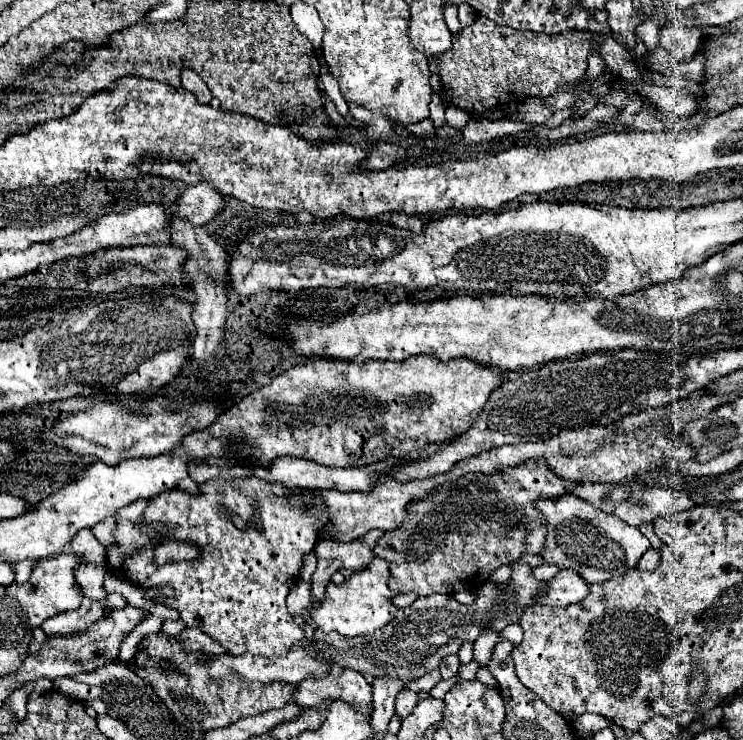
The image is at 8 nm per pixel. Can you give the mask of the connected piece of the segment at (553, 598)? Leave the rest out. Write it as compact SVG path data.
M562 569L556 579L548 581L546 593L540 595L540 605L552 605L552 607L564 607L576 601L582 601L588 591L588 583L578 577L572 569Z

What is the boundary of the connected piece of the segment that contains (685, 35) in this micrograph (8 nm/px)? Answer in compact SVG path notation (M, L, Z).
M666 27L660 33L660 41L664 47L668 47L672 53L678 51L682 59L690 59L696 49L702 45L702 29L700 27Z

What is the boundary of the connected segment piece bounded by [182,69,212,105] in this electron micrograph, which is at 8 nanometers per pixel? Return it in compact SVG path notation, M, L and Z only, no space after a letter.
M184 69L182 71L182 87L188 89L200 103L206 103L208 105L212 101L212 93L206 87L206 83L202 83L202 79L198 79L196 73L190 71L190 69Z

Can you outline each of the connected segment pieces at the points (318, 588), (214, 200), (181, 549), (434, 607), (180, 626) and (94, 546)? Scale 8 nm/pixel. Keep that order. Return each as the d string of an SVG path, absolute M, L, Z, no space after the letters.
M318 559L318 567L312 575L312 591L316 595L316 601L324 599L326 581L330 581L332 573L336 573L340 569L342 569L342 563L338 559Z
M210 183L188 185L180 193L178 217L186 217L194 225L206 225L224 211L222 193Z
M162 541L154 551L156 565L164 565L166 561L190 561L190 557L198 557L198 549L186 545L186 541Z
M514 561L510 565L512 569L512 577L506 583L494 583L494 581L486 581L480 585L478 593L476 593L476 601L472 605L460 605L454 597L446 597L446 595L430 595L430 597L418 597L412 605L408 605L406 609L398 609L396 617L386 623L382 629L378 629L378 633L372 635L360 635L360 637L342 637L338 633L322 633L320 629L314 631L312 639L304 639L296 645L290 647L290 653L286 657L256 657L256 655L240 655L240 657L230 657L230 655L216 655L214 659L210 659L206 663L208 675L214 679L220 679L224 675L228 675L230 671L236 671L252 681L262 681L262 683L270 683L270 681L286 681L286 683L300 683L306 677L324 677L328 675L330 667L340 665L340 667L350 667L362 675L372 675L372 677L400 677L404 681L412 681L416 677L422 677L424 673L430 673L434 667L440 665L442 657L458 653L460 645L464 641L476 641L478 635L486 629L494 631L494 633L502 633L502 629L510 623L520 623L522 617L522 609L536 605L538 601L534 601L534 589L542 589L542 585L546 585L546 581L534 579L532 575L532 567L526 565L524 561Z
M181 619L175 621L165 620L162 624L161 631L168 633L168 635L176 636L180 634L185 628L186 625Z
M91 529L80 530L70 544L76 553L85 556L86 564L103 565L105 563L106 549L94 537Z

